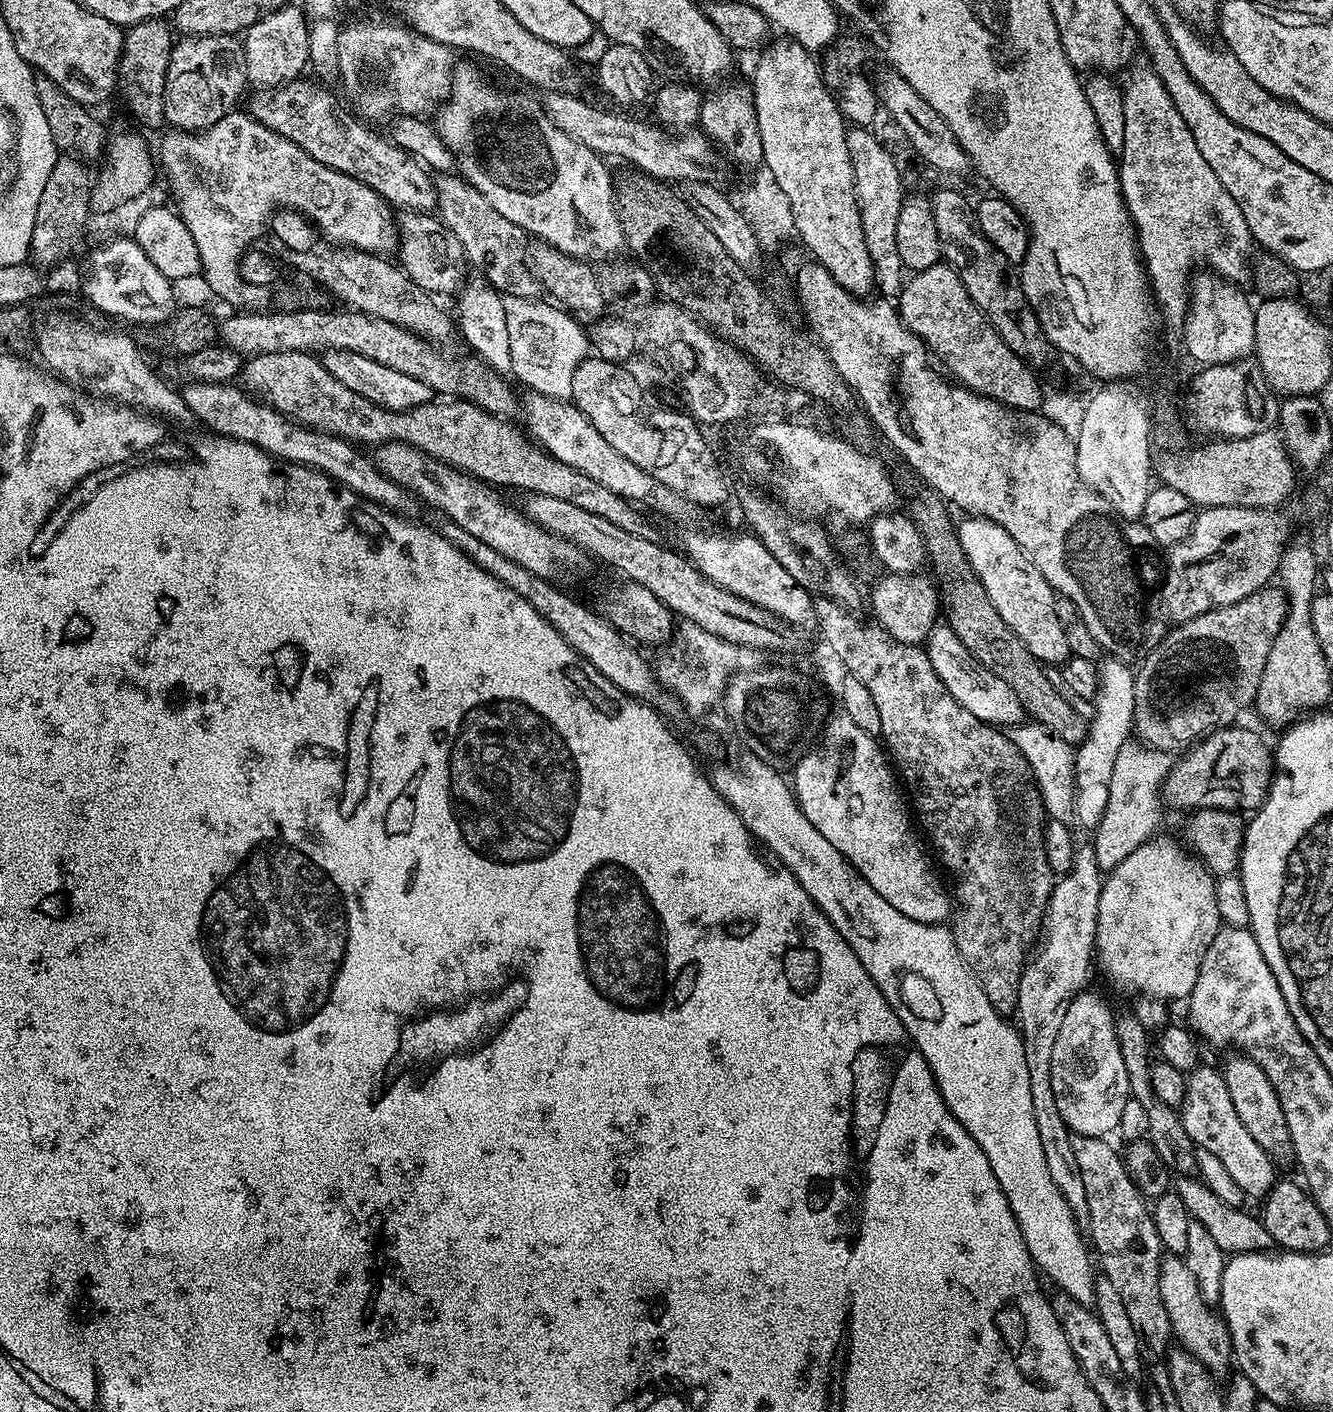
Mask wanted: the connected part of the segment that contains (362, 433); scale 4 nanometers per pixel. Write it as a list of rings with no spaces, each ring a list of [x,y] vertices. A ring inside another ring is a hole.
[[[261,352],[249,360],[252,361],[243,365],[238,377],[244,391],[270,407],[277,408],[283,416],[297,424],[326,432],[329,436],[340,436],[357,446],[379,446],[391,440],[401,440],[450,466],[461,468],[487,484],[501,489],[521,488],[524,494],[537,492],[562,498],[563,501],[574,503],[579,509],[606,518],[632,534],[643,535],[647,531],[643,518],[629,501],[607,490],[601,483],[594,482],[594,478],[582,474],[582,470],[574,470],[574,466],[558,462],[558,458],[544,451],[535,439],[529,438],[523,431],[520,433],[514,425],[500,420],[504,418],[499,415],[468,400],[444,398],[441,404],[429,402],[408,408],[405,412],[395,412],[342,386],[342,382],[338,382],[338,378],[326,370],[323,359],[313,353]]]

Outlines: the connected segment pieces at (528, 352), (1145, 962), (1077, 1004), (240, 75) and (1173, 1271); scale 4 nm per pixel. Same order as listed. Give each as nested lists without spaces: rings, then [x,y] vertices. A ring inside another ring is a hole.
[[[504,296],[503,299],[513,358],[511,375],[532,388],[528,390],[533,393],[567,401],[572,395],[574,370],[578,370],[590,352],[589,333],[580,329],[575,315],[555,303],[539,304],[539,299],[523,300],[517,296]]]
[[[1159,838],[1147,839],[1144,844],[1138,846],[1136,850],[1115,869],[1107,873],[1100,890],[1100,901],[1098,902],[1098,926],[1096,927],[1096,947],[1095,955],[1098,957],[1098,964],[1104,967],[1104,972],[1116,984],[1121,984],[1124,988],[1133,988],[1136,994],[1147,994],[1156,996],[1165,1002],[1172,1000],[1183,1001],[1194,990],[1194,982],[1198,982],[1198,970],[1202,966],[1202,958],[1214,942],[1214,938],[1220,933],[1222,921],[1218,902],[1216,901],[1216,880],[1213,873],[1191,851],[1179,848],[1172,840],[1158,840]]]
[[[1081,994],[1070,1002],[1066,1019],[1054,1038],[1054,1058],[1050,1058],[1050,1078],[1054,1086],[1054,1098],[1058,1102],[1058,1114],[1066,1122],[1069,1132],[1077,1136],[1107,1137],[1120,1127],[1122,1110],[1130,1098],[1126,1062],[1122,1062],[1122,1050],[1116,1037],[1117,1017],[1112,1017],[1108,1004],[1096,996]]]
[[[235,35],[177,39],[166,74],[164,119],[181,132],[203,132],[237,107],[236,99],[248,83],[244,46]]]
[[[1165,1255],[1160,1262],[1160,1293],[1162,1302],[1166,1306],[1166,1314],[1170,1314],[1173,1337],[1180,1340],[1179,1347],[1191,1354],[1204,1369],[1213,1377],[1227,1377],[1228,1367],[1234,1364],[1232,1354],[1232,1335],[1228,1326],[1215,1311],[1208,1309],[1209,1301],[1200,1293],[1198,1282],[1194,1274],[1190,1274],[1188,1265],[1179,1256]]]

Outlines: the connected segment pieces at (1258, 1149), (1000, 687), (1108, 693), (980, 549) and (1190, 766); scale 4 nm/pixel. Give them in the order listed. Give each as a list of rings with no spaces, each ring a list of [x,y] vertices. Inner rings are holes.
[[[1201,1066],[1193,1070],[1187,1081],[1182,1119],[1193,1145],[1214,1154],[1248,1198],[1267,1197],[1278,1179],[1277,1165],[1266,1154],[1266,1150],[1262,1150],[1262,1146],[1250,1138],[1246,1126],[1242,1126],[1238,1113],[1234,1111],[1234,1102],[1230,1099],[1230,1090],[1226,1090],[1223,1071],[1216,1069],[1215,1072],[1212,1068]]]
[[[936,626],[928,635],[926,651],[930,666],[934,674],[938,674],[942,686],[946,686],[950,695],[963,708],[970,710],[974,718],[993,726],[1016,726],[1025,719],[1024,708],[1015,697],[1014,690],[971,656],[970,650],[963,645],[962,639],[956,636],[955,630],[949,626]]]
[[[1115,658],[1105,659],[1099,665],[1100,691],[1097,692],[1095,699],[1096,717],[1090,721],[1084,743],[1075,749],[1075,815],[1090,826],[1097,825],[1103,811],[1106,810],[1108,787],[1111,786],[1114,774],[1114,758],[1118,758],[1118,750],[1122,750],[1122,746],[1129,743],[1134,732],[1136,677],[1133,669],[1130,670],[1128,667],[1125,661]]]
[[[964,518],[964,521],[959,521],[958,533],[973,575],[986,588],[990,602],[1006,626],[1042,665],[1063,665],[1070,653],[1066,646],[1066,634],[1062,634],[1062,622],[1058,622],[1056,613],[1058,597],[1046,578],[1042,578],[1042,574],[1038,574],[1036,567],[1024,557],[1018,542],[1014,542],[1014,538],[1010,538],[1002,526],[983,518]]]
[[[1240,727],[1220,728],[1195,745],[1183,757],[1185,760],[1169,771],[1166,777],[1167,799],[1169,796],[1172,800],[1185,800],[1186,803],[1193,804],[1191,807],[1196,810],[1259,809],[1267,800],[1268,791],[1274,781],[1274,756],[1258,733]]]

